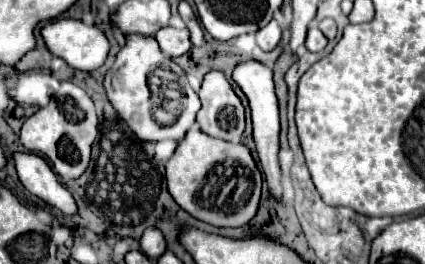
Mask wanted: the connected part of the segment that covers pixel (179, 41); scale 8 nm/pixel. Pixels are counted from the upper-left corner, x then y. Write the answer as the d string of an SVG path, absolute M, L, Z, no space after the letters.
M162 28L156 32L154 36L160 44L160 50L170 56L170 58L176 58L176 56L182 56L186 54L190 48L192 48L192 42L190 42L190 32L186 28L178 30L178 28Z

